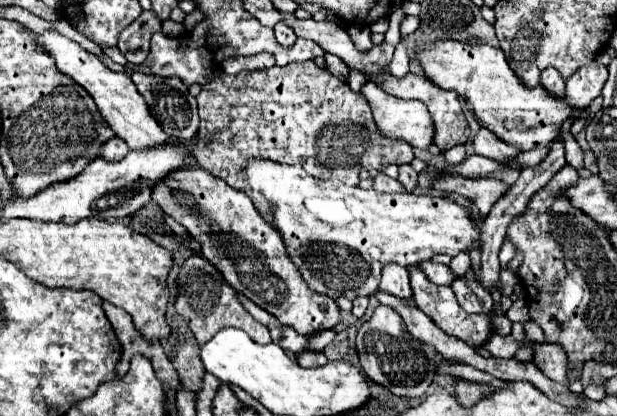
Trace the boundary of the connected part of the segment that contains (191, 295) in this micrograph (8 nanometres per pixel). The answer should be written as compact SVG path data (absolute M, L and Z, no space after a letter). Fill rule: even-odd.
M193 254L181 268L177 286L179 286L179 298L175 302L177 314L185 318L185 322L193 330L199 346L203 346L215 332L219 332L221 328L229 328L229 326L241 328L257 344L271 342L269 330L263 324L257 324L257 320L253 320L253 316L249 316L249 312L245 312L245 308L241 308L241 304L235 296L235 290L223 280L221 272L217 272L217 268L213 268L205 258Z

